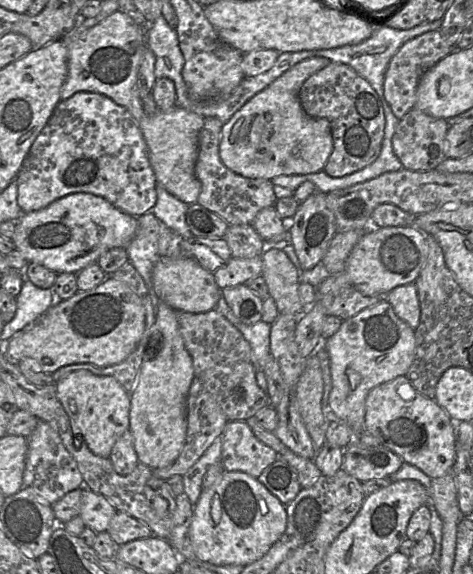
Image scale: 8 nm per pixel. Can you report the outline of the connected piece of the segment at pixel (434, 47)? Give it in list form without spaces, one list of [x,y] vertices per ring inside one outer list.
[[[439,30],[423,33],[399,48],[389,62],[384,79],[384,98],[396,118],[400,120],[415,107],[417,87],[425,72],[453,51],[454,46],[442,38]]]

